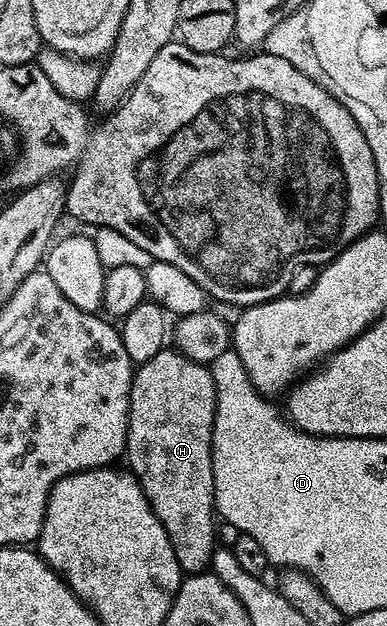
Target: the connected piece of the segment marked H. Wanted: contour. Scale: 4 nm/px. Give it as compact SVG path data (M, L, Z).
M165 346L161 352L155 354L153 358L136 365L131 382L131 398L129 399L129 425L127 426L127 442L125 443L124 459L129 460L128 471L139 482L151 510L155 510L155 518L167 530L167 538L171 538L171 550L175 550L175 558L179 562L182 573L201 574L210 567L212 554L217 540L217 528L213 525L215 521L215 474L213 473L213 463L211 462L211 434L213 433L213 423L215 422L215 382L211 378L208 367L197 361L187 358L173 346Z

